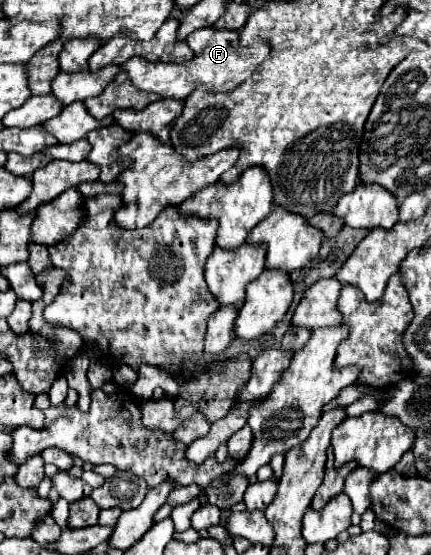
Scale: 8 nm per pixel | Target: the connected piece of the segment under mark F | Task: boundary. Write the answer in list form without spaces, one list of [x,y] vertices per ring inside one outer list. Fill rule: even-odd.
[[[203,28],[195,30],[191,36],[187,36],[189,48],[195,52],[195,56],[189,62],[183,64],[163,64],[163,62],[147,62],[139,56],[133,56],[129,62],[123,64],[123,72],[127,72],[131,84],[135,88],[141,88],[143,92],[153,92],[159,98],[175,98],[183,100],[199,86],[207,86],[209,92],[231,92],[241,82],[245,82],[255,68],[269,56],[269,46],[263,42],[255,42],[253,46],[239,48],[239,34],[233,30],[215,30],[215,28]]]

